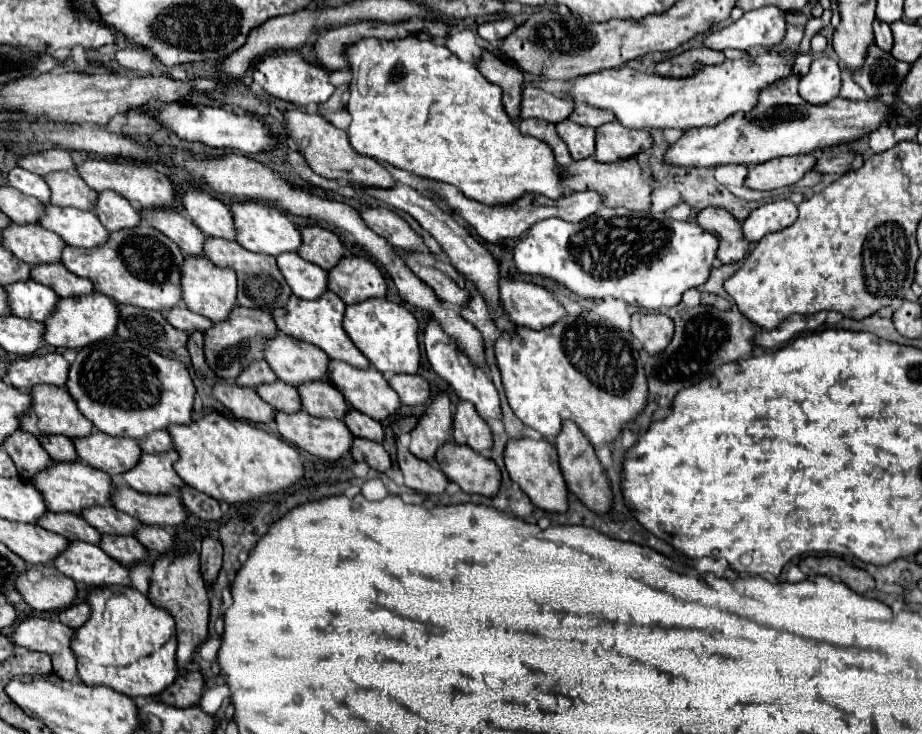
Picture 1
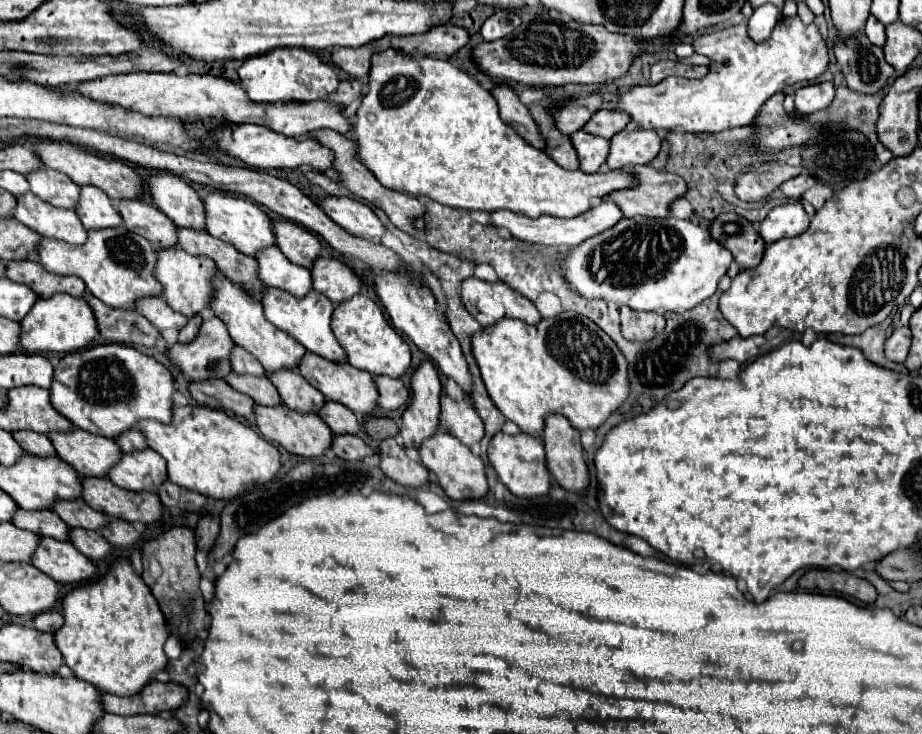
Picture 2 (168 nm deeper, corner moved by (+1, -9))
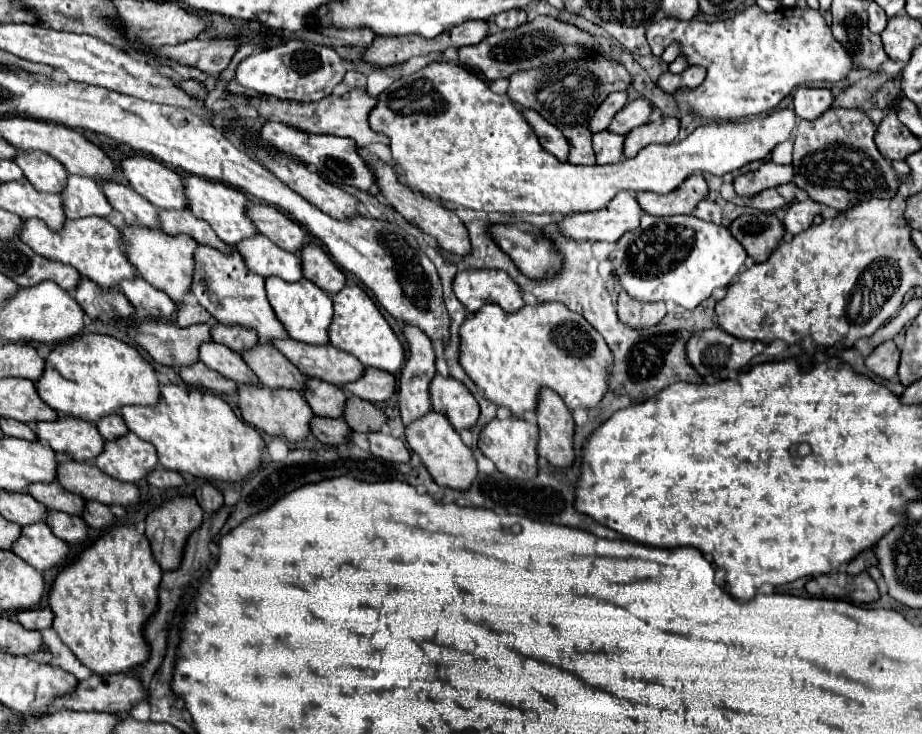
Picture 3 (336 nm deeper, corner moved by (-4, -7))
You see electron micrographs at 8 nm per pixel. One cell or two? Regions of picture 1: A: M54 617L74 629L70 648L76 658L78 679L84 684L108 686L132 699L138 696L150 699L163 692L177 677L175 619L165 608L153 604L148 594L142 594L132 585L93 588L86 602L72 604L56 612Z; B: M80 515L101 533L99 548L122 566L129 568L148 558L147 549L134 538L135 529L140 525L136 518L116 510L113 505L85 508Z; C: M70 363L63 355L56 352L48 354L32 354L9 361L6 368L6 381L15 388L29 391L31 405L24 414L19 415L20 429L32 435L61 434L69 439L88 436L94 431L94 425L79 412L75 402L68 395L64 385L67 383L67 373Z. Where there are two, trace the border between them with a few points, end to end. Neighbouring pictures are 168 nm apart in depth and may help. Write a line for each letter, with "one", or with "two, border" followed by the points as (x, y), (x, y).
A: two, border (86, 602), (90, 613), (87, 619), (74, 629)
B: two, border (101, 534), (117, 534), (133, 535)
C: two, border (63, 386), (51, 383), (36, 383), (29, 391)

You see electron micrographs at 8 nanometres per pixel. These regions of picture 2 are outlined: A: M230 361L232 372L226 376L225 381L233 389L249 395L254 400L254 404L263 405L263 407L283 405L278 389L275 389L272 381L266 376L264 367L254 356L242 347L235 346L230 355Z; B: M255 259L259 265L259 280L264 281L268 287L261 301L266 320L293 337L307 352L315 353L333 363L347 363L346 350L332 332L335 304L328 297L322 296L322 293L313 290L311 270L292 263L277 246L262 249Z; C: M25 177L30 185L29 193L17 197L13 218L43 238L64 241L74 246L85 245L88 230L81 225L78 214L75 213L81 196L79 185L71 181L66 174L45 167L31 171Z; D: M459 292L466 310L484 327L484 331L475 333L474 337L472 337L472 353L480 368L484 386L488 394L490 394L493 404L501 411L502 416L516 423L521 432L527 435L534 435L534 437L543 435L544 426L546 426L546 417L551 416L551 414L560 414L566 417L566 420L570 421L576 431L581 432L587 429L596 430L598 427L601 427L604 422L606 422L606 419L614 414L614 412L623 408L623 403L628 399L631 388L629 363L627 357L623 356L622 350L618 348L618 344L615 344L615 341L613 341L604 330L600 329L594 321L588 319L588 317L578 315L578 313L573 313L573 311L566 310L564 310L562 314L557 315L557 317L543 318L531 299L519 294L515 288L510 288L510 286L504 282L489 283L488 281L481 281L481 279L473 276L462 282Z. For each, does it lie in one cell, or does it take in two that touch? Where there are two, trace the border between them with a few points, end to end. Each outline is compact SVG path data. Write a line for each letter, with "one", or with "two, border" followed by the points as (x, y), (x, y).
A: two, border (232, 372), (240, 375), (265, 376)
B: two, border (268, 287), (273, 286), (290, 292), (298, 298), (302, 298), (310, 290), (313, 290)
C: two, border (29, 192), (33, 192), (39, 198), (55, 206), (74, 210)
D: two, border (542, 317), (537, 324), (528, 324), (518, 319), (506, 317), (484, 328)

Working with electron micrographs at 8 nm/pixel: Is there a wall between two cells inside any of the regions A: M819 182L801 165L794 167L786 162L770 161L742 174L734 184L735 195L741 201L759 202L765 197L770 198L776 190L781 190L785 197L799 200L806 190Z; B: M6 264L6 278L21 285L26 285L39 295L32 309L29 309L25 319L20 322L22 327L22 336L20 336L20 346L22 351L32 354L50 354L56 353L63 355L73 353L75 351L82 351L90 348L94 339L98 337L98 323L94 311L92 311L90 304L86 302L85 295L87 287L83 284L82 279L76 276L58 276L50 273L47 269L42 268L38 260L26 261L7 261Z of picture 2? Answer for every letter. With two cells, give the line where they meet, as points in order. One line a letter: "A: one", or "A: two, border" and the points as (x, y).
A: two, border (804, 169), (797, 175), (784, 181), (778, 187), (779, 189)
B: two, border (83, 297), (72, 296), (66, 292), (56, 292), (52, 296), (39, 298)

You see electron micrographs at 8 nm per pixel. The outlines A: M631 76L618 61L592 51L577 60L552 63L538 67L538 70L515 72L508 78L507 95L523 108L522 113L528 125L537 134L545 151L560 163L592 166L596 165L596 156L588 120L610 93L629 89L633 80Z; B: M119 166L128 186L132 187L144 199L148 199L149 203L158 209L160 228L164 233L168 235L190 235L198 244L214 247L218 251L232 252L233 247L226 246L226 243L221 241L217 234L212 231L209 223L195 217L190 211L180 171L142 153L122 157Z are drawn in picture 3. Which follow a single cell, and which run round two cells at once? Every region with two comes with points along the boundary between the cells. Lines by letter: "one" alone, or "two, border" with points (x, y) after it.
A: two, border (523, 108), (531, 108), (538, 112), (566, 139), (569, 148), (568, 161)
B: two, border (189, 209), (161, 208), (158, 210)

